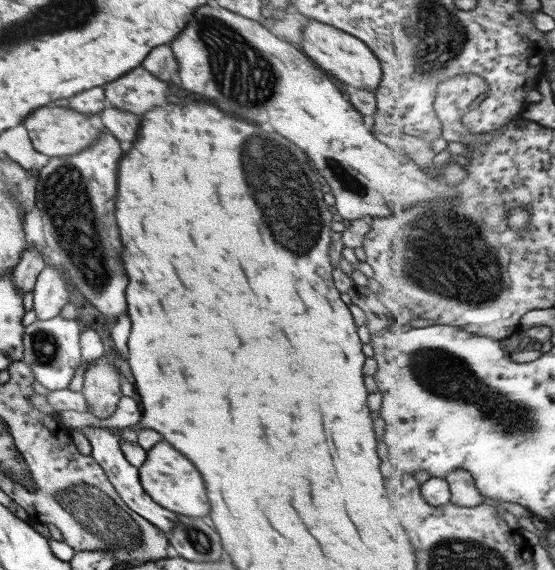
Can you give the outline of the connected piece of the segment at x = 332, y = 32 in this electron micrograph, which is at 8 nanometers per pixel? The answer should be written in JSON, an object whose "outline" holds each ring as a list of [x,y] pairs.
{"outline":[[[306,18],[301,28],[300,48],[302,53],[314,64],[329,75],[340,87],[351,86],[357,90],[374,90],[381,78],[380,62],[361,40],[337,30],[333,26]]]}

